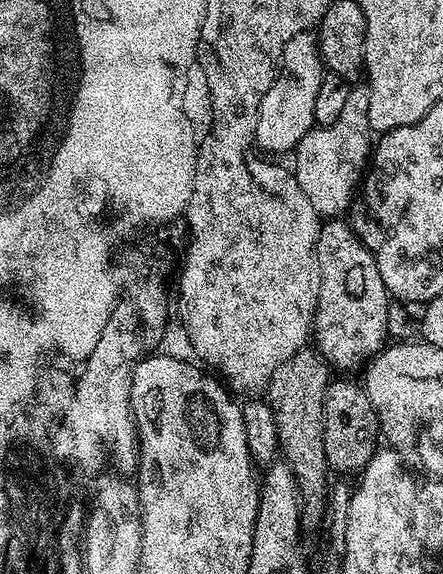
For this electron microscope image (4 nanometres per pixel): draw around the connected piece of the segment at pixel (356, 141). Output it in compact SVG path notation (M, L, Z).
M370 99L346 101L338 120L328 126L314 127L297 143L292 153L292 157L294 157L292 170L302 189L296 193L296 199L307 199L315 205L322 205L322 203L345 203L348 205L354 201L367 170L374 143L374 132L370 128L368 119L368 105L370 105Z

